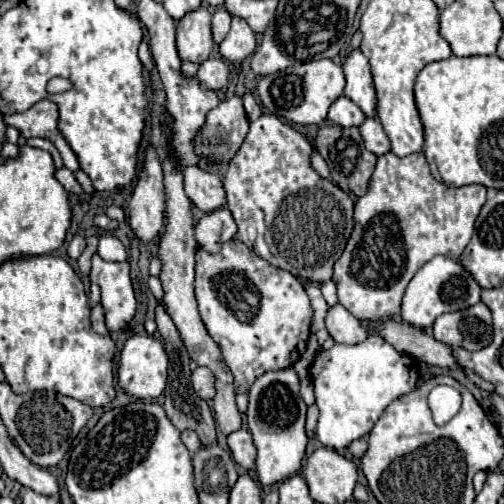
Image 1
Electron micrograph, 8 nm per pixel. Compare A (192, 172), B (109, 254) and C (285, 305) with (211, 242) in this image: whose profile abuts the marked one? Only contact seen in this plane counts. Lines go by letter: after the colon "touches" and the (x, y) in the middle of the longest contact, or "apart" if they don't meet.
A: touches (213, 210)
B: apart
C: touches (219, 249)

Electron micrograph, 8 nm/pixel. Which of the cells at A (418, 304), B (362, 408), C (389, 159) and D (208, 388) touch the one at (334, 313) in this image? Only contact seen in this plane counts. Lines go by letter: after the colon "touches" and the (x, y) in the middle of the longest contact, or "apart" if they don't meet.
A: apart
B: touches (353, 343)
C: touches (349, 311)
D: apart

